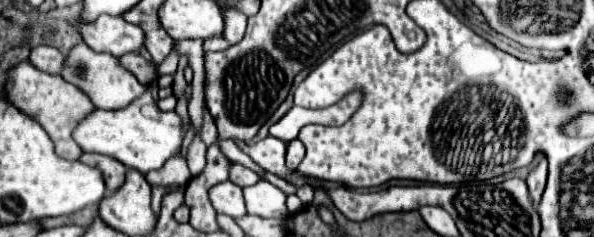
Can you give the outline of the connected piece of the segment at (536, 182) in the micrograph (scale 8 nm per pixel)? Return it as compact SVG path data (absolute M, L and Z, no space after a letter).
M542 158L542 160L536 164L536 168L530 172L528 180L526 180L526 184L528 184L528 188L530 188L530 196L532 196L534 206L540 204L542 192L544 192L544 188L546 188L546 174L548 174L548 168L546 168L546 160Z

